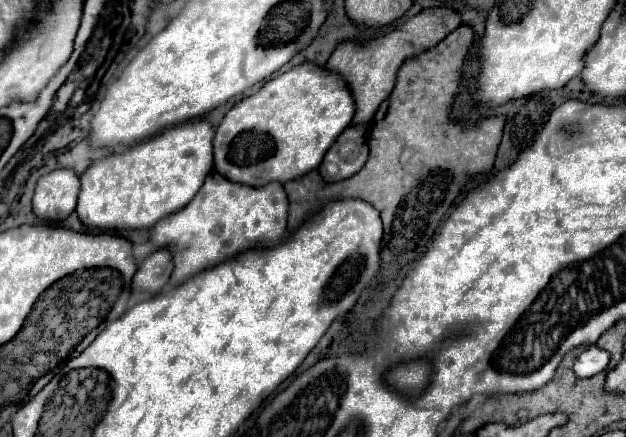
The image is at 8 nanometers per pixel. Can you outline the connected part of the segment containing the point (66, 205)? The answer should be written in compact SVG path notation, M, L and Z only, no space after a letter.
M57 168L39 178L33 196L33 212L43 220L63 220L75 210L77 192L77 172L69 168Z

